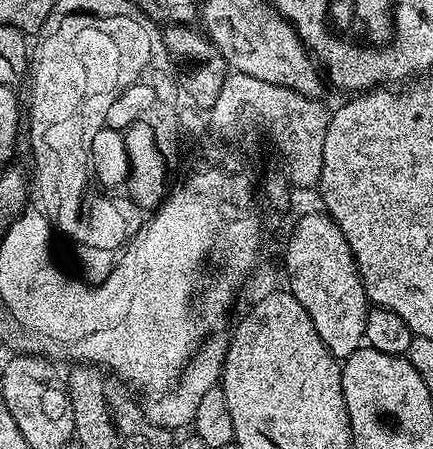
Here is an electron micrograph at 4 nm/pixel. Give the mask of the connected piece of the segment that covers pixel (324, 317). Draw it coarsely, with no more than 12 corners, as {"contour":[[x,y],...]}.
{"contour":[[307,212],[287,240],[289,291],[342,362],[369,301],[341,226]]}

